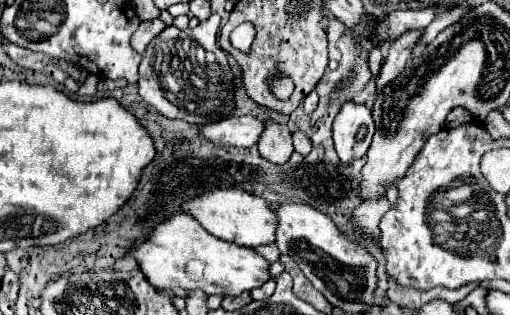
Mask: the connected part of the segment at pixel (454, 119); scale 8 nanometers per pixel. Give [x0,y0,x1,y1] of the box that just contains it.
[447,108,473,126]

